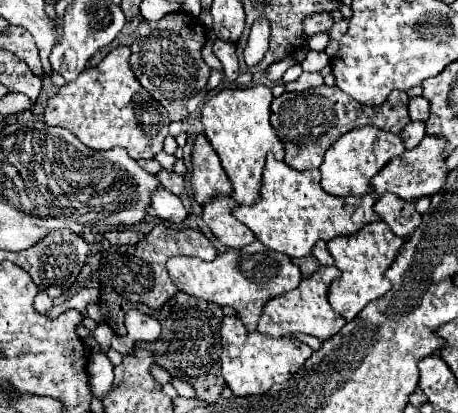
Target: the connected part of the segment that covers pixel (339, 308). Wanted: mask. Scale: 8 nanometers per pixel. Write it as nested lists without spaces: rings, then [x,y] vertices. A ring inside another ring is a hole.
[[[385,222],[365,224],[359,232],[349,236],[337,236],[327,242],[329,254],[335,260],[335,266],[341,270],[341,276],[331,282],[327,298],[335,312],[339,312],[345,320],[353,320],[369,302],[385,296],[391,290],[391,282],[385,278],[385,270],[393,264],[399,248],[403,246],[403,238],[395,236]]]

